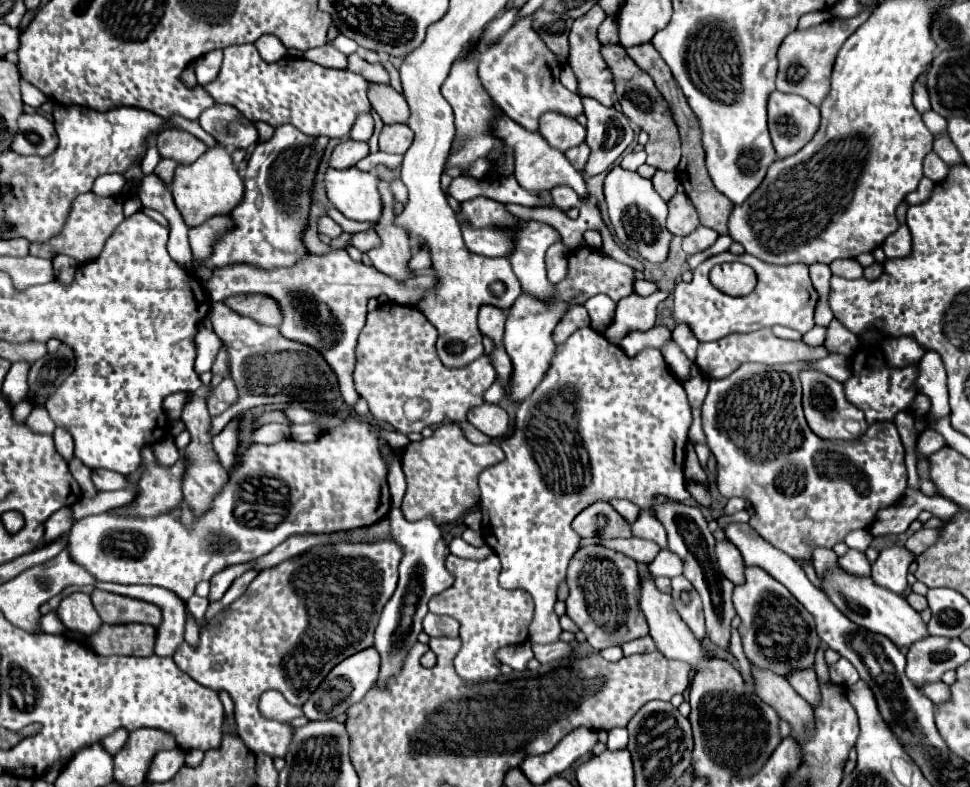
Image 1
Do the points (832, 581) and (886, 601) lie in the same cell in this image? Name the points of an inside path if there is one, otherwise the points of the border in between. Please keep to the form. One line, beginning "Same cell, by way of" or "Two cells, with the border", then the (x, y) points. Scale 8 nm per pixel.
Same cell, by way of (875, 593), (885, 596)

